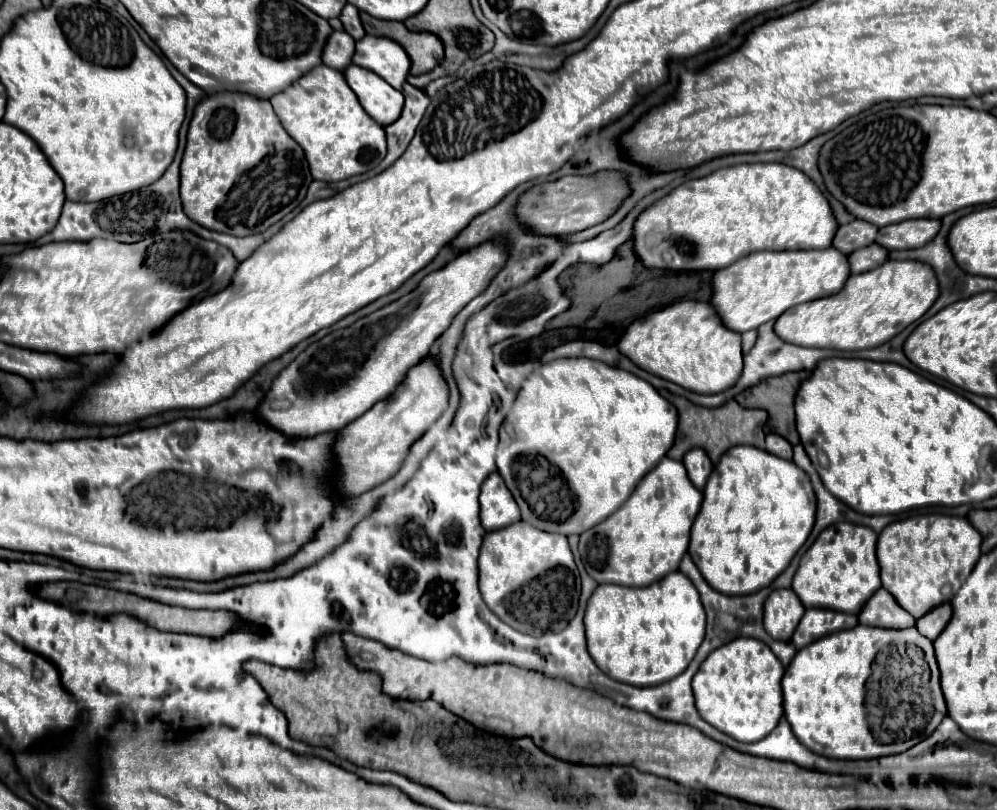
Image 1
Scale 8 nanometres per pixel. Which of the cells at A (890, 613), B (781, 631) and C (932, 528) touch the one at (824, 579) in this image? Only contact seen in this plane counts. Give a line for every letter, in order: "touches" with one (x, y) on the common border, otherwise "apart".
A: touches (868, 599)
B: touches (798, 597)
C: touches (877, 560)

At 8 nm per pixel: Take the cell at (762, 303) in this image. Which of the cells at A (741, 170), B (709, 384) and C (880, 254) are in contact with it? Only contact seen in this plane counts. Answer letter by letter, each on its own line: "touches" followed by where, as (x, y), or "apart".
A: touches (772, 250)
B: touches (721, 319)
C: touches (849, 264)

